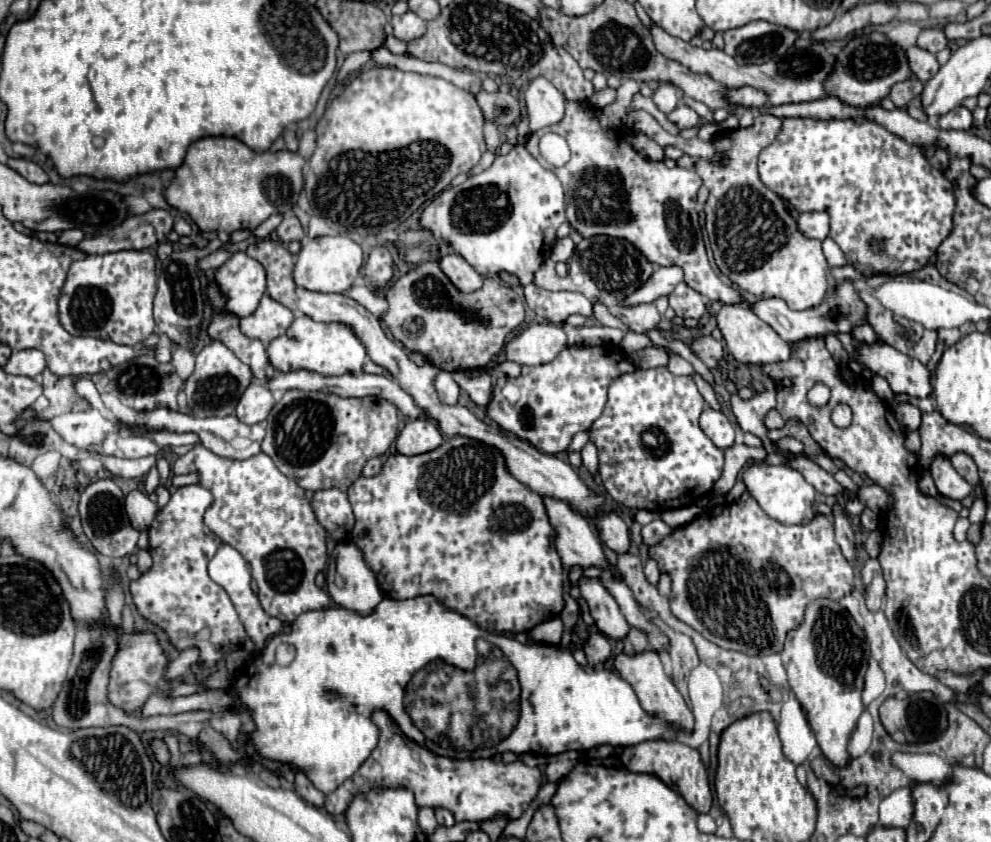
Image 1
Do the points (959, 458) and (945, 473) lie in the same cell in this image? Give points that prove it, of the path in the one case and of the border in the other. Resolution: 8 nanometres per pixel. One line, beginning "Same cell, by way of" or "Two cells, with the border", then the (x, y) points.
Two cells, with the border (950, 457), (950, 461), (953, 465), (953, 468), (955, 468), (955, 470), (965, 480), (967, 480), (967, 482), (971, 484), (971, 486), (974, 489)

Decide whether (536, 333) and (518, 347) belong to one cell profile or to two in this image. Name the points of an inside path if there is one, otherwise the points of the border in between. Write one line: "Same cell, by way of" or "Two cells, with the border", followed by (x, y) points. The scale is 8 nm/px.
Same cell, by way of (527, 341)

